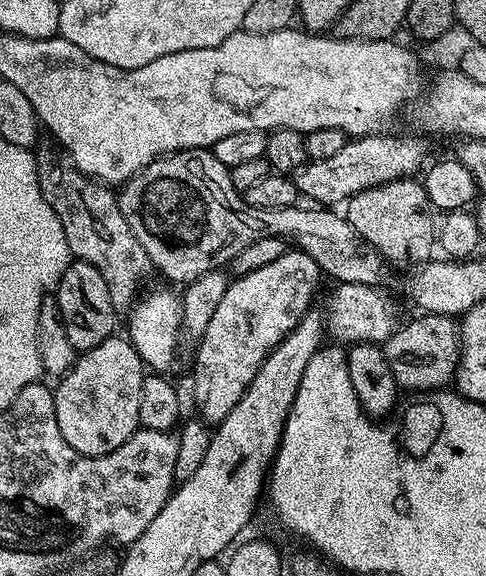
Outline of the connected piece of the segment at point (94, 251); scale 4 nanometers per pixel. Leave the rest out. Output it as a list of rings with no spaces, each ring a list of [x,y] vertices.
[[[38,147],[35,152],[39,190],[43,190],[47,206],[51,206],[59,222],[63,222],[70,257],[95,266],[95,270],[103,274],[103,282],[107,282],[114,313],[128,313],[139,299],[141,279],[151,272],[147,250],[143,250],[139,238],[131,234],[131,226],[127,226],[127,218],[123,218],[114,189],[80,172],[68,152],[53,147]]]

